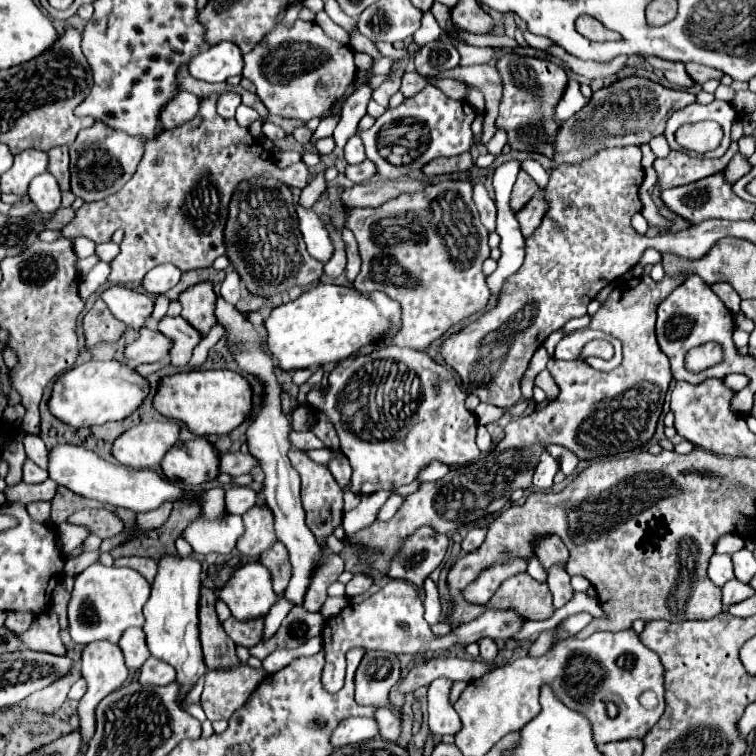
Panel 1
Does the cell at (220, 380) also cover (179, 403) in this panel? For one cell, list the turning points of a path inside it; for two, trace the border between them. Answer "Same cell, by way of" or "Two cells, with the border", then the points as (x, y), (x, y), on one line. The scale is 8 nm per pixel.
Same cell, by way of (210, 399)

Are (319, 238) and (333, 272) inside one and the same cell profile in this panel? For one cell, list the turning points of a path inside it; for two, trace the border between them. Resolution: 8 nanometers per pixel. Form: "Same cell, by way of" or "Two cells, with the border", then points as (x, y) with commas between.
Two cells, with the border (324, 266), (327, 265), (327, 263), (329, 263), (334, 253), (334, 245), (331, 241), (329, 232), (327, 231), (327, 225)

